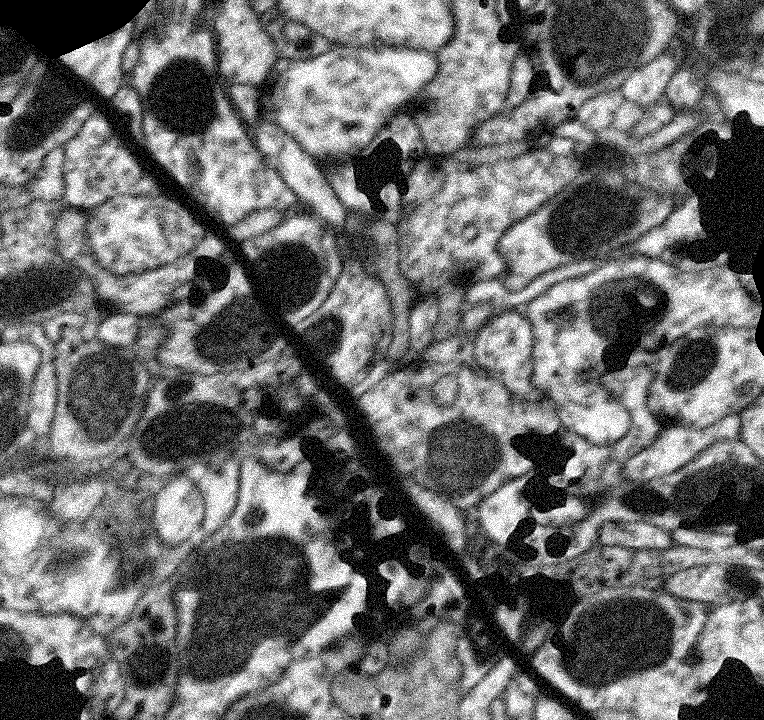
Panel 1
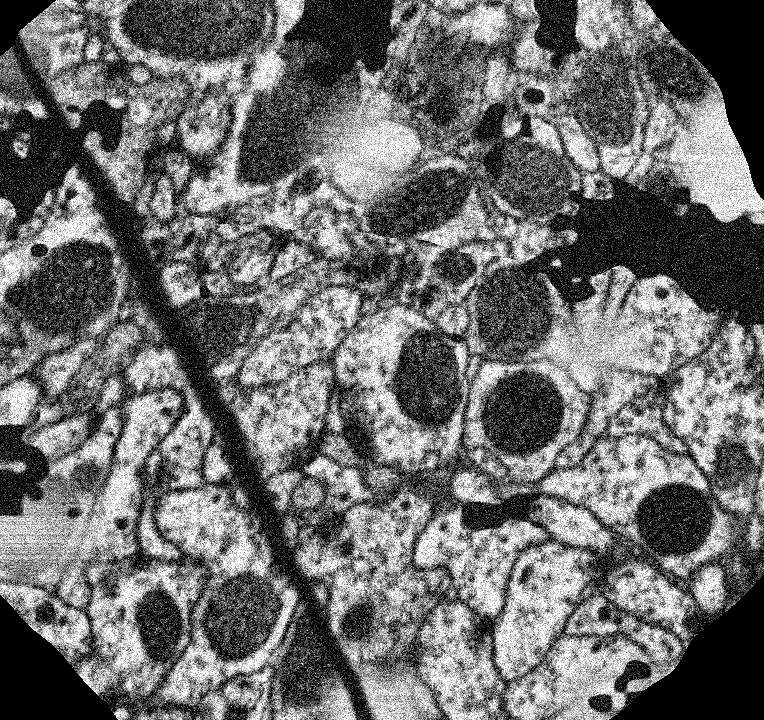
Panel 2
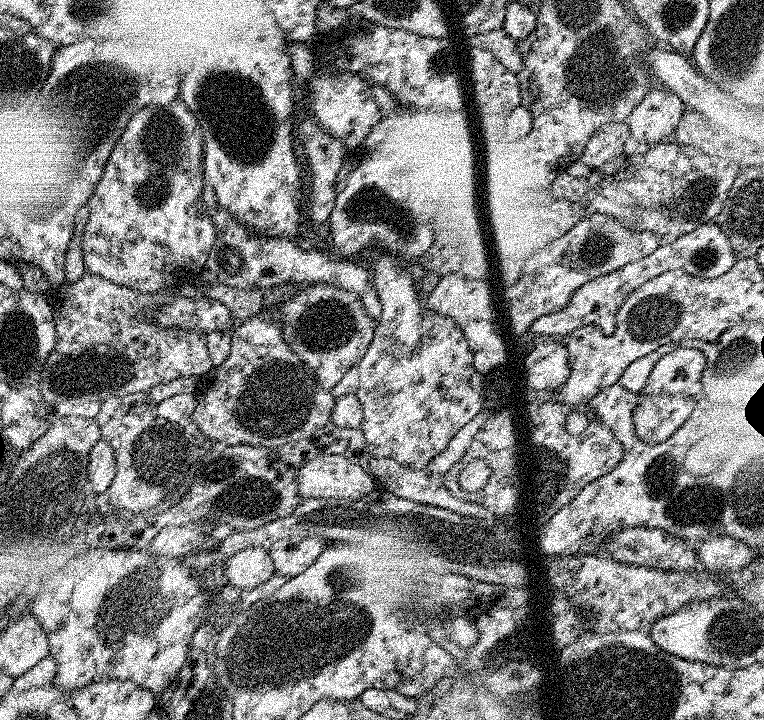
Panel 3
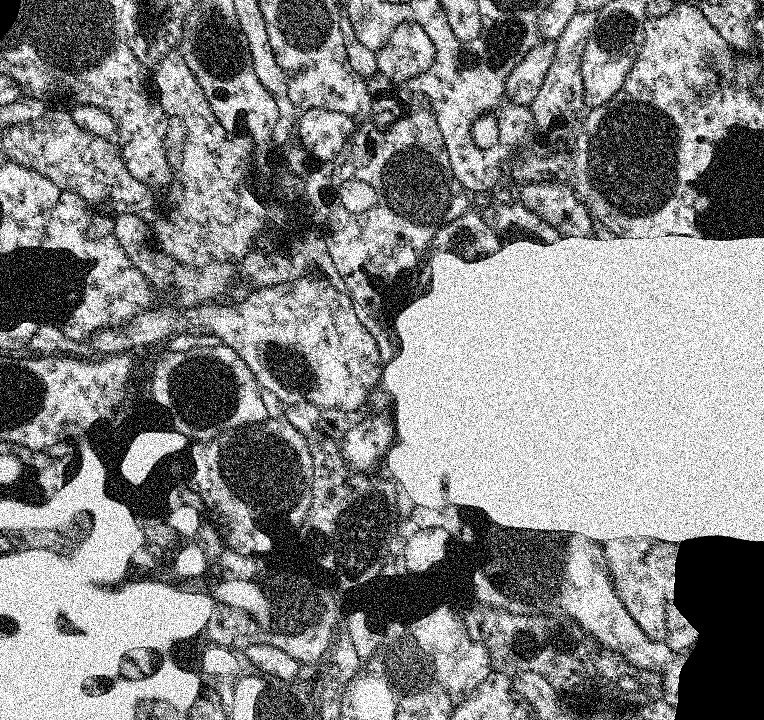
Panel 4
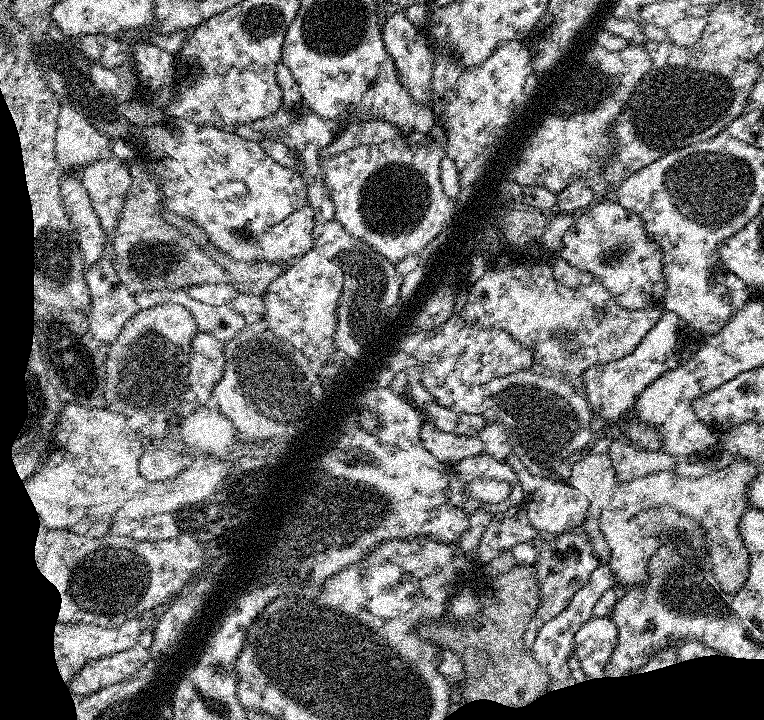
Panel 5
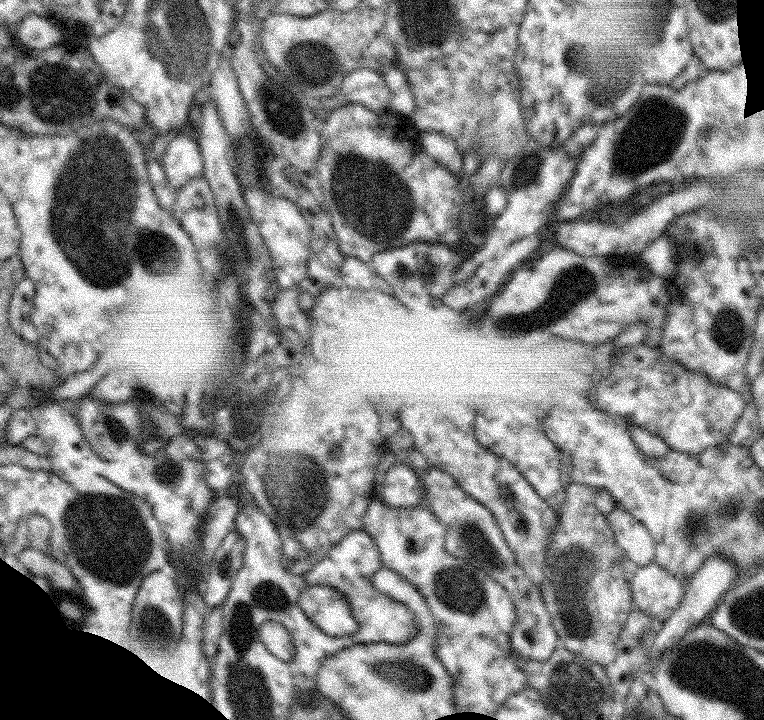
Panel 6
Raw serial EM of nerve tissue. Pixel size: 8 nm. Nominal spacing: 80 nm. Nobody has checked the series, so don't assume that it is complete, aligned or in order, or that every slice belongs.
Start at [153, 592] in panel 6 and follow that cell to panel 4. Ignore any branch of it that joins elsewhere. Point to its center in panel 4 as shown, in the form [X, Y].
[612, 48]

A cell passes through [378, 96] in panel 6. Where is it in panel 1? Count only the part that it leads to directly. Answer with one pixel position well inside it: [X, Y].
[120, 329]

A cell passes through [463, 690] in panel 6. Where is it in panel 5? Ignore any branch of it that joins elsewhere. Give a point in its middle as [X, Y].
[694, 198]

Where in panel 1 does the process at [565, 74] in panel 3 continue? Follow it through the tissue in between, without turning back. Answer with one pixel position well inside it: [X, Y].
[591, 29]

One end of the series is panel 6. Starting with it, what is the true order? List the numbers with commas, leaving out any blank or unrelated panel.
6, 3, 4, 1, 2, 5

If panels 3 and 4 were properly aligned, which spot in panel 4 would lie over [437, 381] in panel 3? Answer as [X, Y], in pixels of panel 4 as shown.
[308, 320]

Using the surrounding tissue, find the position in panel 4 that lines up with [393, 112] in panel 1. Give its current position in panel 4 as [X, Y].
[105, 228]

